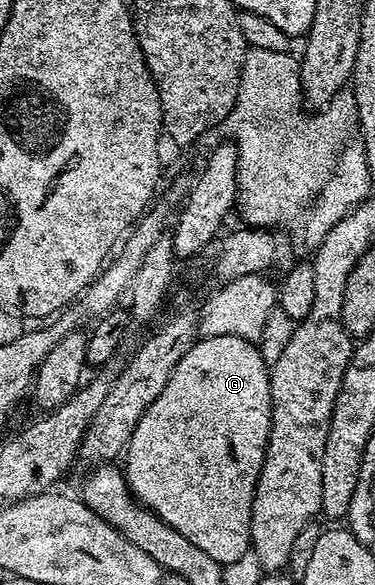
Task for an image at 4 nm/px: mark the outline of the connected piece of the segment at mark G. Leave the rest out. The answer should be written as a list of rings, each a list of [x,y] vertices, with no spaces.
[[[235,335],[202,337],[200,340],[194,341],[189,351],[179,360],[179,364],[175,364],[163,392],[159,392],[159,396],[155,396],[153,403],[146,408],[143,416],[135,424],[135,432],[123,455],[125,482],[129,485],[129,490],[133,493],[134,498],[142,506],[152,510],[154,514],[158,514],[164,522],[169,522],[171,528],[175,528],[175,532],[187,536],[187,540],[191,540],[191,544],[195,544],[195,548],[203,548],[203,552],[207,552],[207,556],[211,556],[211,560],[221,563],[222,567],[231,565],[251,550],[249,544],[251,504],[253,503],[255,484],[259,480],[263,468],[265,449],[269,443],[271,412],[273,411],[273,401],[269,391],[270,367],[267,365],[267,358],[265,362],[264,356],[256,348],[257,346],[252,341],[241,339]]]

